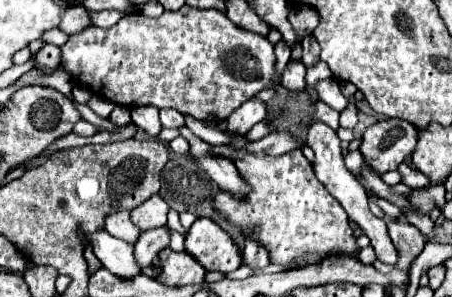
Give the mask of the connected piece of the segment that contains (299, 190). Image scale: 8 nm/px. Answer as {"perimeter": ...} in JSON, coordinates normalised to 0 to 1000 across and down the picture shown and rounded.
{"perimeter":[[[666,502],[617,529],[546,522],[542,535],[520,542],[520,562],[555,623],[555,650],[542,677],[524,677],[520,663],[489,643],[476,663],[471,704],[507,751],[529,764],[538,791],[582,811],[582,825],[595,838],[600,886],[631,892],[670,852],[701,852],[706,865],[759,852],[785,865],[794,838],[785,825],[768,717],[750,677],[723,650],[719,623],[701,609],[697,576]]]}

